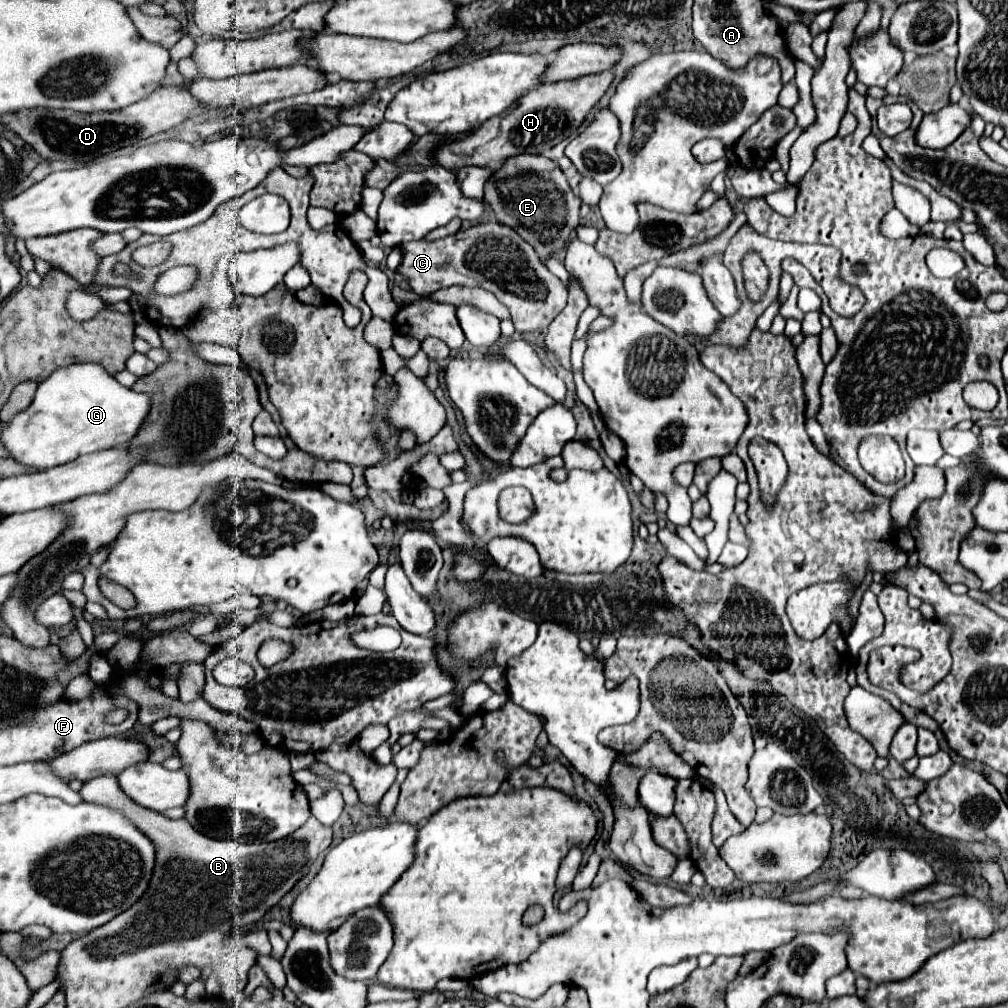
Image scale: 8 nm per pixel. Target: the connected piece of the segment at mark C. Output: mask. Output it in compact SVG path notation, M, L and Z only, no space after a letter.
M494 223L494 233L478 237L450 235L436 241L410 241L398 245L402 259L398 273L408 279L410 289L416 295L432 295L438 289L452 285L482 287L496 295L496 299L510 309L512 323L518 333L544 329L566 307L568 289L552 275L534 249L510 227Z

